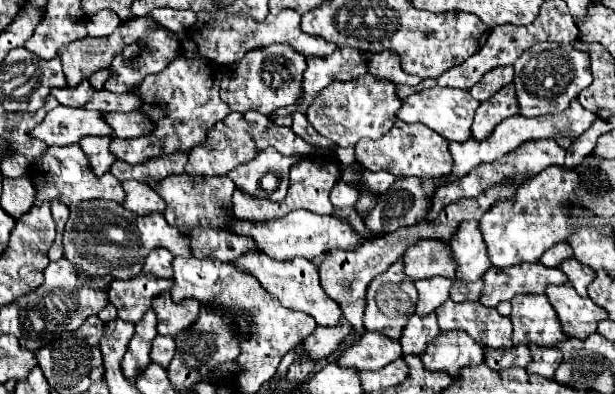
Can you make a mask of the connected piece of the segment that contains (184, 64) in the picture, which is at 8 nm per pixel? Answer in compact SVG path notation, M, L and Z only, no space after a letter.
M177 58L177 62L171 62L161 74L151 74L137 86L135 92L139 92L147 106L151 106L151 118L157 124L157 132L147 134L143 138L113 138L111 140L111 152L117 156L117 160L123 160L127 164L143 164L151 158L159 158L163 154L173 152L191 152L197 144L207 140L209 130L231 114L229 106L221 102L219 96L219 82L221 82L221 70L219 64L209 60L193 60L193 58Z

